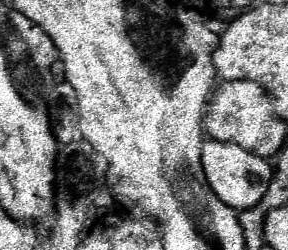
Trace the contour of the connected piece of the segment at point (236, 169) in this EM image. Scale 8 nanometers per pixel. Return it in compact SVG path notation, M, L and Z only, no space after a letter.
M208 139L204 143L204 151L202 151L202 167L204 167L206 179L208 179L210 187L214 189L216 197L234 209L244 209L244 207L254 205L262 197L262 193L266 191L268 181L270 181L268 161L264 157L258 157L258 155L242 149L240 145L236 145L232 141Z

